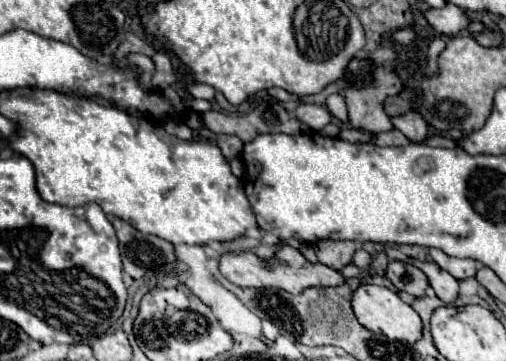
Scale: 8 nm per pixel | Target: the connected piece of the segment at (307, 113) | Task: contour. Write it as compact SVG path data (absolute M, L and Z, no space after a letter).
M300 104L294 112L294 116L306 124L312 130L322 130L330 122L330 112L326 106L316 106L316 104Z

